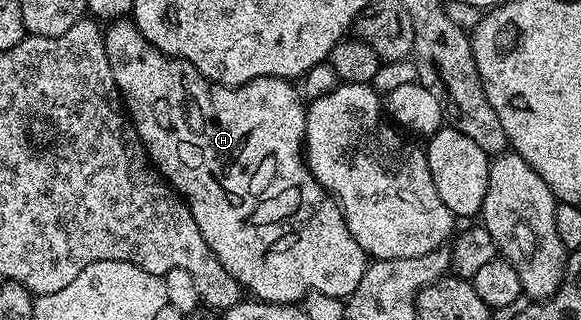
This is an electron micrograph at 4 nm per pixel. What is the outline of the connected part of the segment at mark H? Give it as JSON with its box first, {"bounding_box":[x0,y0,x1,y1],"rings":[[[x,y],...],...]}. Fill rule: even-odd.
{"bounding_box":[102,16,368,304],"rings":[[[126,16],[111,21],[105,27],[102,39],[108,56],[108,64],[112,68],[112,76],[116,80],[116,88],[122,96],[123,107],[130,121],[134,123],[138,139],[142,141],[142,147],[146,149],[146,154],[158,169],[159,174],[174,187],[189,206],[208,248],[212,248],[220,264],[224,264],[224,268],[242,285],[243,291],[259,302],[281,302],[283,304],[301,303],[311,292],[343,300],[349,298],[356,284],[360,284],[360,276],[364,276],[368,256],[364,248],[356,244],[352,232],[348,232],[348,224],[344,220],[337,200],[326,193],[326,189],[314,179],[312,172],[306,166],[304,143],[307,103],[299,87],[285,78],[257,78],[243,86],[219,86],[209,82],[192,64],[181,60],[171,60],[165,54],[160,53],[139,32],[136,23]]]}

